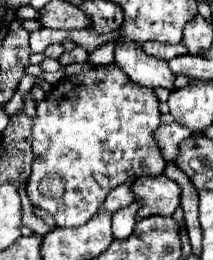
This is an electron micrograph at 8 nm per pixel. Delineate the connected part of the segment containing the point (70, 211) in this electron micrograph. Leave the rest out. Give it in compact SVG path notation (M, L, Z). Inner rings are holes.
M117 65L107 69L89 71L77 77L65 77L51 93L37 105L37 117L33 121L33 171L27 181L27 197L37 207L47 211L57 227L79 227L87 223L103 199L117 185L137 179L141 175L163 173L167 161L155 143L155 127L159 127L159 101L151 89L139 87L123 75Z

